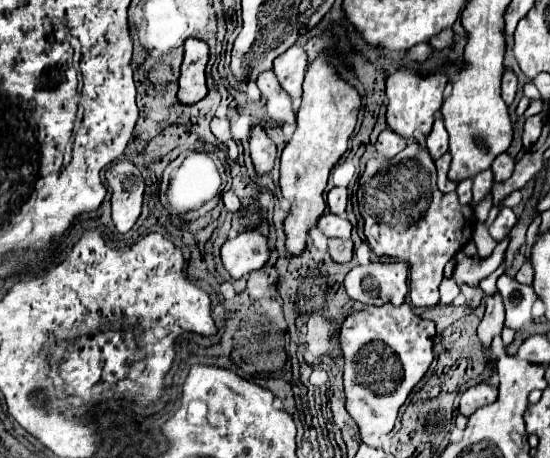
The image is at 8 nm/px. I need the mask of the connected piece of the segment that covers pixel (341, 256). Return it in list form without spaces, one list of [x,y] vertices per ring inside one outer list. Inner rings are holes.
[[[338,238],[328,240],[328,252],[330,252],[334,262],[340,262],[340,264],[342,262],[350,262],[352,248],[354,248],[352,240],[338,240]]]

